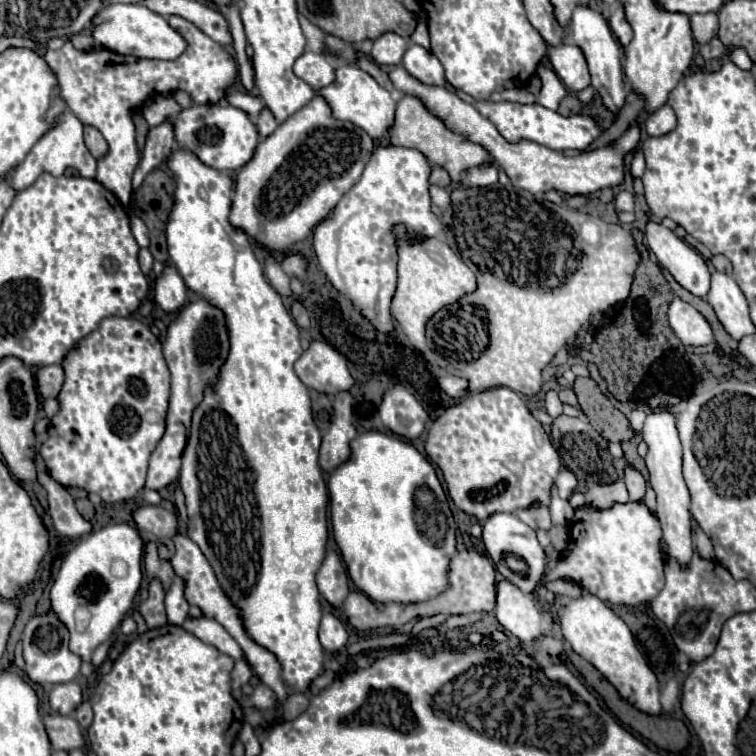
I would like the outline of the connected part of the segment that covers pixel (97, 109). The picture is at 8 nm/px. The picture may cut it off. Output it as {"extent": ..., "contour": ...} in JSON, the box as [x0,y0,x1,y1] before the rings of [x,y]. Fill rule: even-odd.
{"extent":[45,16,237,206],"contour":[[[169,16],[167,22],[187,42],[185,52],[177,60],[147,60],[135,56],[115,58],[109,56],[109,50],[99,48],[83,52],[77,50],[71,40],[67,40],[63,48],[47,50],[45,54],[47,64],[59,76],[61,96],[69,110],[81,124],[97,128],[109,142],[109,154],[97,162],[97,180],[109,188],[123,206],[131,202],[131,176],[139,164],[133,110],[155,94],[171,94],[175,90],[187,92],[195,104],[217,104],[225,98],[229,86],[233,86],[237,78],[237,62],[221,44],[179,16]]]}

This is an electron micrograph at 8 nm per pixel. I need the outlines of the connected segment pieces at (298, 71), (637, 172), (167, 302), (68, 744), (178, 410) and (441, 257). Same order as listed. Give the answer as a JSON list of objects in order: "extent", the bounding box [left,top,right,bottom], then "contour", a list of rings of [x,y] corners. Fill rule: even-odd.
[{"extent":[293,50,335,90],"contour":[[[305,50],[293,64],[295,76],[307,82],[313,90],[323,88],[335,80],[335,68],[327,62],[327,58],[319,52]]]},{"extent":[631,148,645,178],"contour":[[[635,148],[633,160],[631,160],[631,174],[633,174],[633,178],[641,176],[643,170],[645,170],[645,158],[643,158],[643,152],[641,152],[641,148]]]},{"extent":[155,266,187,312],"contour":[[[165,266],[163,274],[155,282],[155,302],[165,312],[175,312],[185,304],[187,288],[183,278],[173,266]]]},{"extent":[43,714,85,750],"contour":[[[45,714],[43,724],[49,736],[49,744],[53,750],[73,750],[85,748],[83,732],[79,724],[71,716],[61,714]]]},{"extent":[147,298,229,490],"contour":[[[199,298],[187,304],[177,320],[171,322],[167,328],[167,338],[163,342],[163,356],[167,368],[171,372],[171,396],[169,396],[169,410],[167,410],[167,428],[163,438],[159,440],[155,452],[151,454],[149,474],[147,474],[147,488],[159,490],[171,484],[181,470],[181,454],[187,444],[187,420],[193,410],[201,404],[203,394],[209,386],[215,386],[217,374],[225,364],[229,354],[229,330],[225,314],[211,306],[205,298]]]},{"extent":[391,224,475,354],"contour":[[[403,224],[393,226],[395,244],[397,244],[397,290],[391,300],[391,314],[401,324],[403,332],[409,338],[409,345],[417,352],[423,354],[427,341],[425,337],[427,320],[443,308],[443,304],[453,304],[465,292],[475,290],[475,274],[461,262],[461,258],[441,240],[415,236]],[[417,242],[417,244],[413,244]],[[413,244],[413,246],[411,246]]]}]

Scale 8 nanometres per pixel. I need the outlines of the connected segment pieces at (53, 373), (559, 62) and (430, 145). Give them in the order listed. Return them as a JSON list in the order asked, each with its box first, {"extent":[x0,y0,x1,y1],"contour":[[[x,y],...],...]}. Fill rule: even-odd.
[{"extent":[35,364,63,398],"contour":[[[59,364],[55,366],[41,366],[35,372],[35,382],[37,382],[37,392],[43,398],[51,398],[59,394],[59,388],[63,384],[63,368]]]},{"extent":[547,42,591,92],"contour":[[[565,42],[561,46],[547,44],[547,50],[549,50],[549,60],[553,64],[553,70],[567,86],[567,90],[581,92],[591,84],[587,62],[579,46],[571,42]]]},{"extent":[389,96,491,182],"contour":[[[403,96],[397,102],[395,122],[389,128],[389,142],[391,146],[419,150],[431,166],[445,168],[453,182],[459,182],[459,174],[463,170],[479,166],[483,162],[491,162],[491,158],[487,156],[487,152],[483,152],[483,148],[471,144],[469,140],[463,140],[463,136],[455,136],[455,132],[447,132],[447,128],[443,128],[443,124],[439,124],[439,120],[435,120],[435,116],[431,116],[431,112],[423,108],[423,102],[415,100],[415,96]]]}]

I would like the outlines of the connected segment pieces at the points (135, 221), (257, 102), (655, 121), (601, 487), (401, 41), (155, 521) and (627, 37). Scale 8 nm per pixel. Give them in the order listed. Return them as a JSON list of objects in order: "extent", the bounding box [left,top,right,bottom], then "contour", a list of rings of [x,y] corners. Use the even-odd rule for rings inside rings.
[{"extent":[131,216,149,246],"contour":[[[137,216],[131,218],[131,230],[133,230],[135,240],[137,240],[141,246],[149,246],[149,232],[147,232],[147,226],[145,226]]]},{"extent":[227,92,265,118],"contour":[[[231,92],[229,94],[229,98],[227,98],[227,102],[231,104],[231,106],[235,106],[235,108],[241,108],[243,112],[247,112],[249,116],[253,116],[253,118],[257,118],[259,114],[261,114],[261,110],[265,108],[265,104],[263,104],[263,100],[261,98],[257,98],[257,96],[251,96],[251,94],[247,94],[247,92]]]},{"extent":[645,104,677,136],"contour":[[[669,104],[657,108],[653,114],[647,116],[645,120],[645,132],[649,136],[661,136],[661,134],[667,134],[675,128],[677,124],[677,118],[675,118],[675,112]]]},{"extent":[587,480,629,508],"contour":[[[615,480],[611,484],[595,484],[587,490],[587,504],[591,508],[607,508],[613,502],[627,502],[629,494],[623,480]]]},{"extent":[371,32,407,64],"contour":[[[385,32],[375,40],[371,56],[377,64],[399,64],[405,50],[407,50],[407,38],[395,32]]]},{"extent":[131,504,175,538],"contour":[[[143,504],[131,514],[133,522],[141,532],[149,532],[155,538],[173,538],[175,536],[175,512],[169,512],[161,506]]]},{"extent":[609,8,633,46],"contour":[[[617,8],[611,18],[609,18],[609,28],[613,30],[613,34],[617,36],[617,40],[621,42],[621,46],[627,46],[633,38],[633,31],[631,26],[627,24],[625,16],[623,16],[623,8]]]}]

